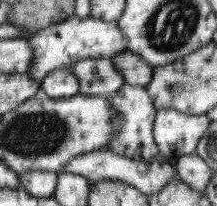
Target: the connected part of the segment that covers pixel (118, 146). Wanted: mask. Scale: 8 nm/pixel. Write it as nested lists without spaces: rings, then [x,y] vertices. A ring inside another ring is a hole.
[[[125,83],[115,92],[115,95],[107,98],[107,101],[109,101],[111,109],[123,117],[123,120],[117,124],[119,127],[117,134],[113,132],[113,138],[107,144],[107,150],[113,151],[117,155],[123,155],[123,157],[129,157],[129,159],[135,159],[135,161],[153,161],[155,157],[163,159],[163,161],[169,160],[159,153],[159,145],[155,142],[154,124],[157,118],[157,108],[145,86]]]

